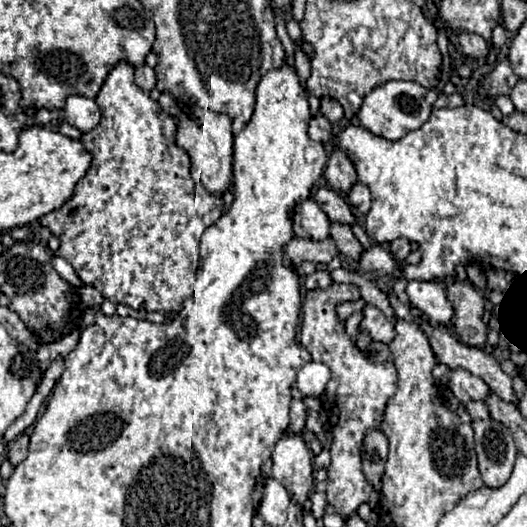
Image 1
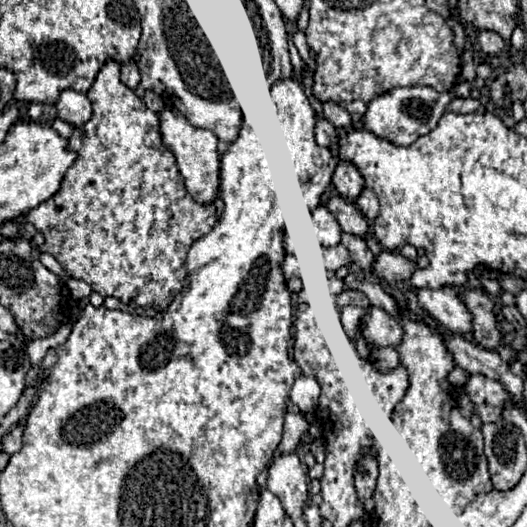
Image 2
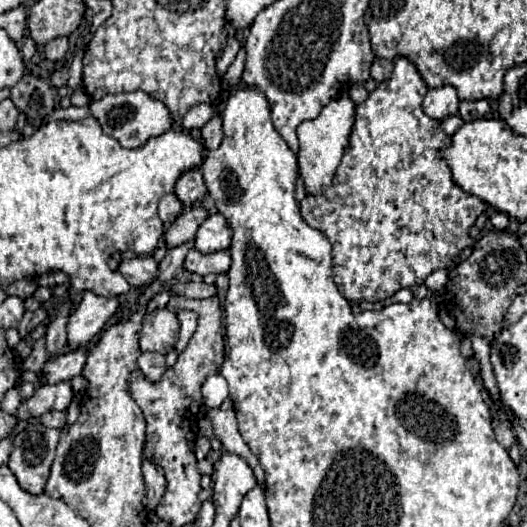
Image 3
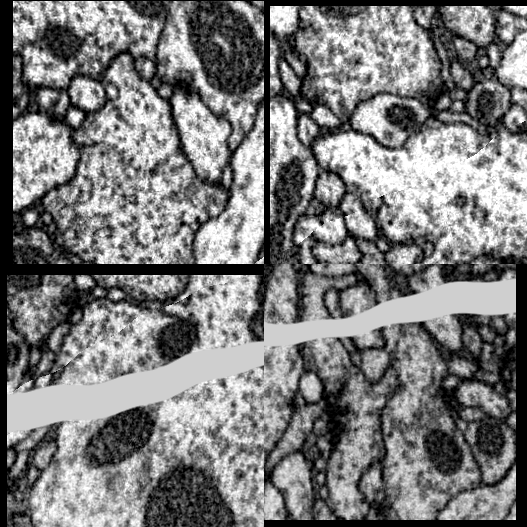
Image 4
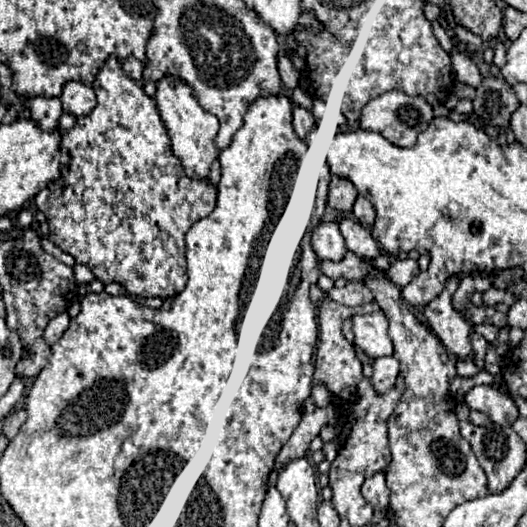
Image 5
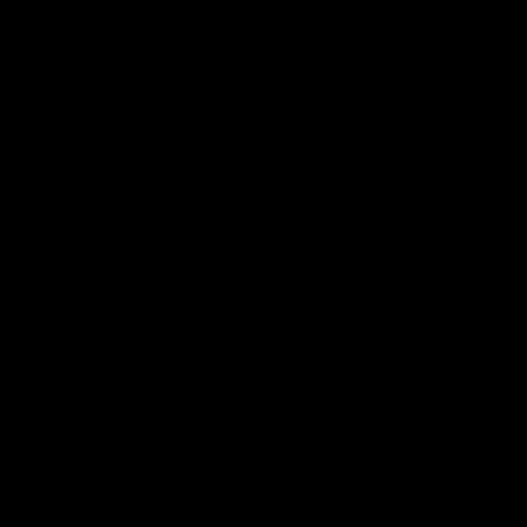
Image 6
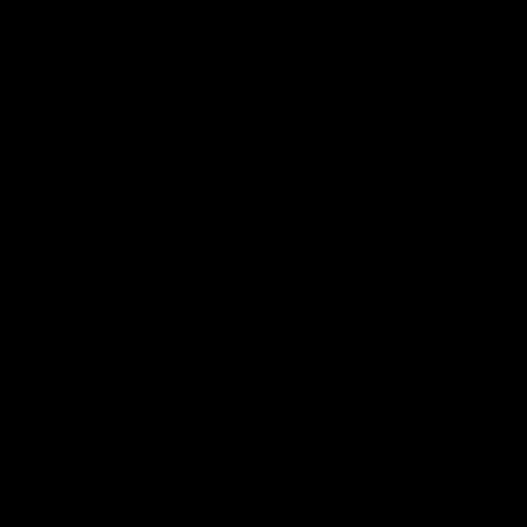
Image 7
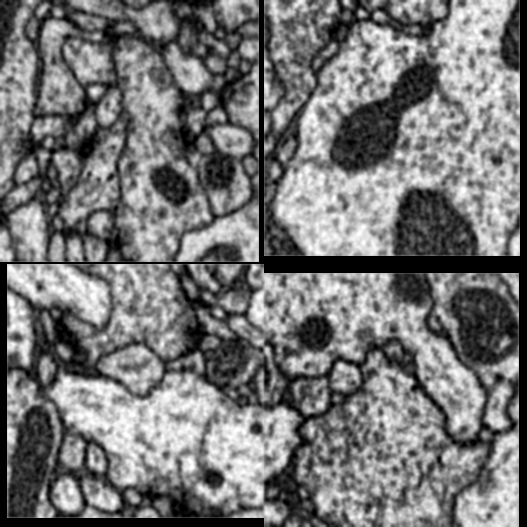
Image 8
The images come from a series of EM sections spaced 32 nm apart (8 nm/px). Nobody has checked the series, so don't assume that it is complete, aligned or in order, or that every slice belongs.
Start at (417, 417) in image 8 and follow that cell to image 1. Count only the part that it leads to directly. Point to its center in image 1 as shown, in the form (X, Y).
(134, 229)

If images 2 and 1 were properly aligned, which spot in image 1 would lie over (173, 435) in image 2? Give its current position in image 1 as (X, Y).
(178, 443)

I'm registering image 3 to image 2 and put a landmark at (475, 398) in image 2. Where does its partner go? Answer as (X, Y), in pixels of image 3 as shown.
(65, 405)

